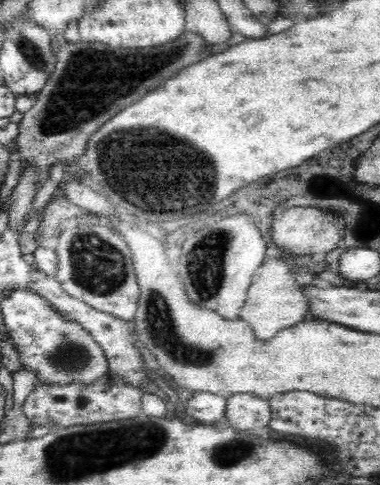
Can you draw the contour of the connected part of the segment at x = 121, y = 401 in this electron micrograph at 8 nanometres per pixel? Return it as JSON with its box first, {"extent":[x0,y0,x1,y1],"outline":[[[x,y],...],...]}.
{"extent":[23,371,143,427],"outline":[[[108,371],[90,385],[76,383],[58,385],[41,382],[31,394],[26,395],[23,412],[32,424],[70,427],[136,417],[141,410],[143,395],[140,388],[124,382],[120,375]]]}

